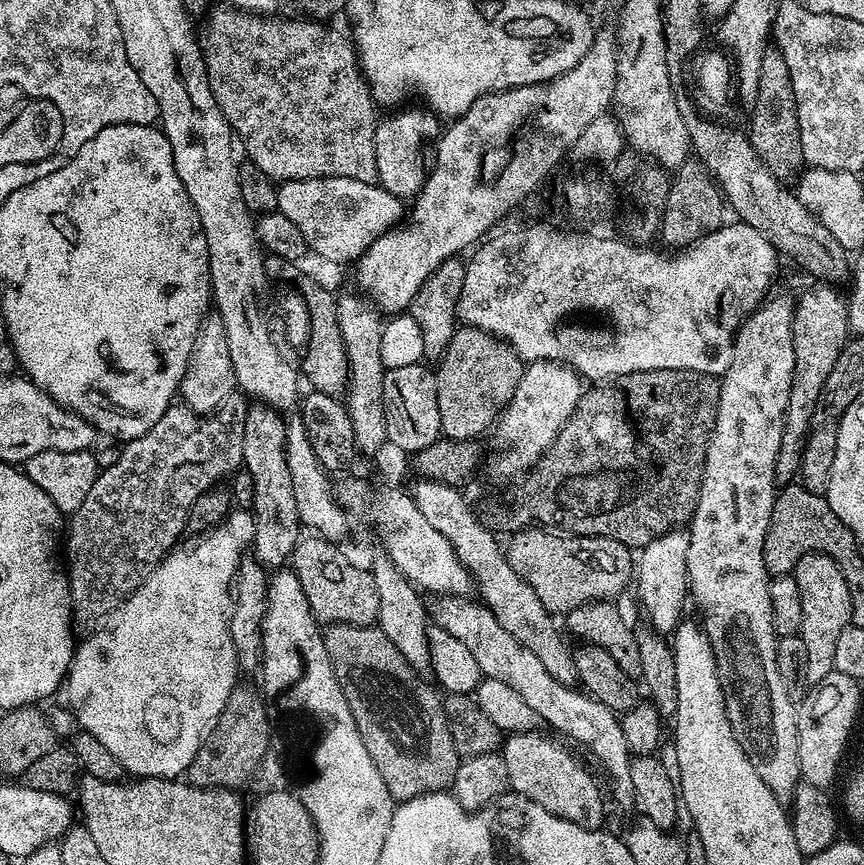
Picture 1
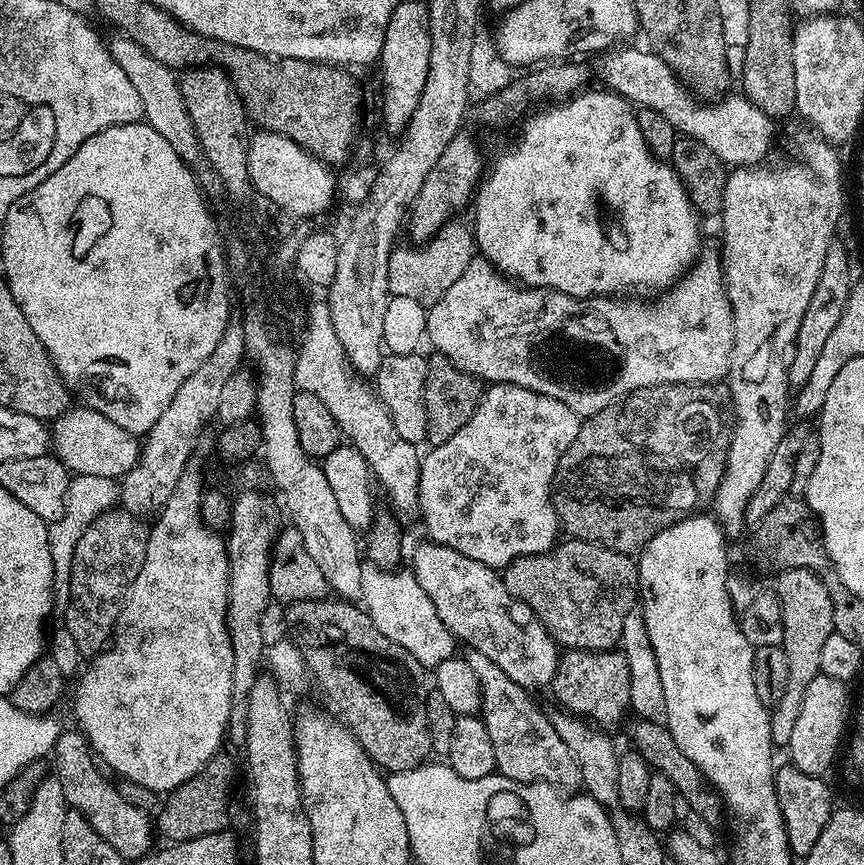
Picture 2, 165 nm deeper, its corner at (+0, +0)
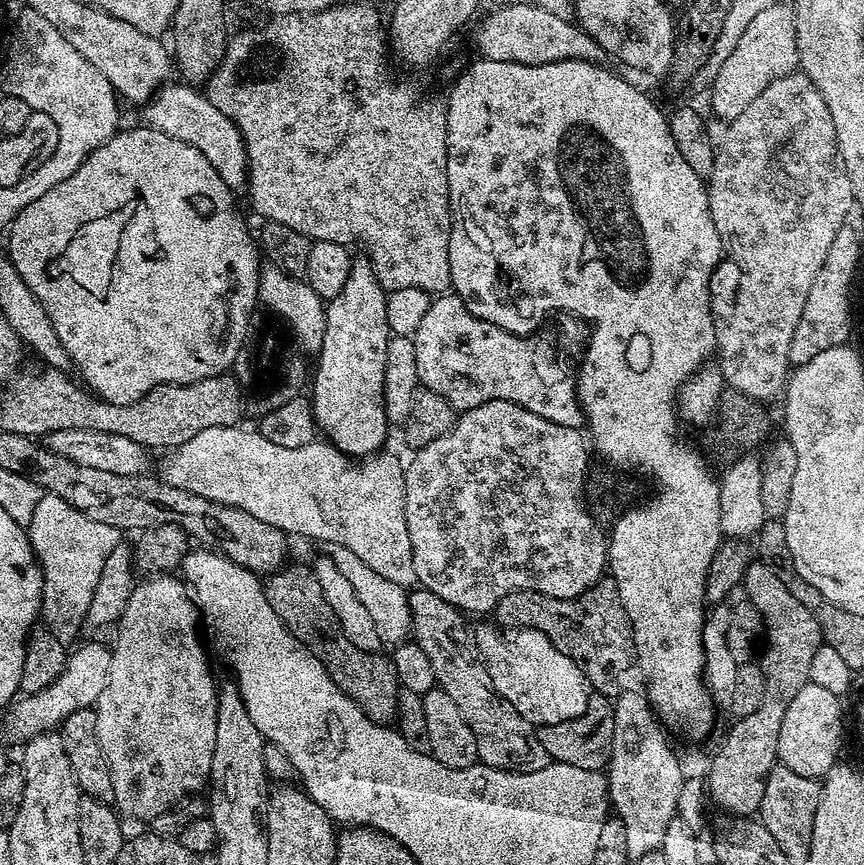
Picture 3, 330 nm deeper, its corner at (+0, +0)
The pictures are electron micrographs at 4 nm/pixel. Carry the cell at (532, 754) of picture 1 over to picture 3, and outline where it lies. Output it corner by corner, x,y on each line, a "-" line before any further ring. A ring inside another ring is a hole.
417,587
415,591
416,593
413,591
410,596
415,644
430,660
431,669
434,670
436,678
435,683
446,694
450,694
450,699
458,706
458,710
462,710
462,718
466,718
470,730
474,730
474,742
478,742
479,763
507,772
521,771
520,760
525,760
528,763
525,765
537,768
547,766
550,762
548,754
539,744
539,738
533,726
521,719
518,710
500,699
495,689
492,688
490,674
487,673
487,665
481,659
473,633
471,631
468,633
468,624
464,621
467,619
462,615
460,609
455,608
450,602
438,598
438,594
434,594
430,590

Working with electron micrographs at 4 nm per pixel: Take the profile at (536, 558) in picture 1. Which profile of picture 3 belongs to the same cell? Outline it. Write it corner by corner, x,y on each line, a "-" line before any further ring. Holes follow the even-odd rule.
601,578
590,590
586,590
575,600
559,600
550,598
541,592
511,592
498,602
494,609
495,623
501,629
517,630
532,628
547,636
562,654
572,659
578,669
582,670
591,687
599,695
609,698
617,695
621,687
620,679
628,672
628,667
633,667
636,658
636,647
634,646
634,634
630,626
630,618
626,614
626,606
622,606
622,598
618,594
618,586
611,578

